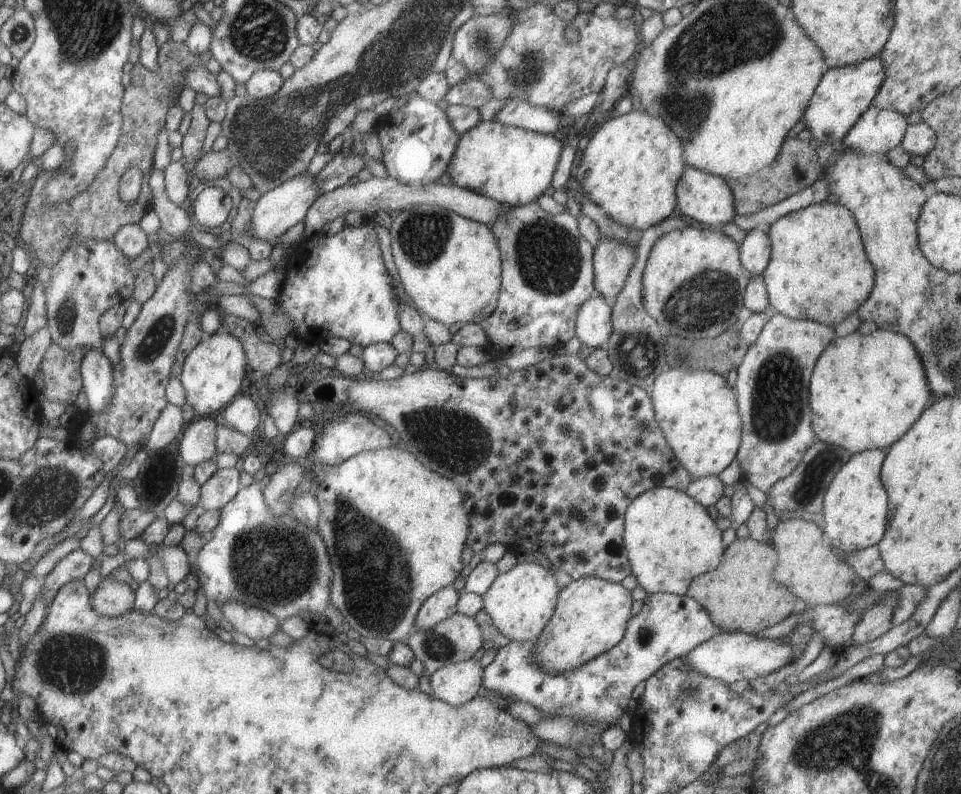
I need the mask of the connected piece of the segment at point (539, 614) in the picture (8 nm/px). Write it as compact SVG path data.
M520 559L514 568L493 580L483 594L482 608L509 641L535 642L553 615L559 590L553 576L543 566Z

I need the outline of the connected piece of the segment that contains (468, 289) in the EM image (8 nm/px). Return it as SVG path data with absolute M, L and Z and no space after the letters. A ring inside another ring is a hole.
M421 204L392 215L389 235L391 255L399 280L417 311L445 327L451 324L479 323L492 314L498 302L501 276L500 253L489 227L445 208Z

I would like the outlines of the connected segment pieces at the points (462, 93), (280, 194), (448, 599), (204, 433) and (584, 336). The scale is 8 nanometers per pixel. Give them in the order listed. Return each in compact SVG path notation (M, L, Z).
M465 79L453 84L445 94L448 105L462 105L475 110L489 101L491 92L478 79Z
M300 174L292 177L279 184L279 187L261 194L257 202L254 202L251 219L246 226L247 232L253 236L253 239L267 243L273 242L297 222L304 220L308 209L318 195L314 186L314 177L311 174Z
M451 584L433 592L418 609L414 628L425 631L452 616L456 612L455 604L459 596L460 593L455 592Z
M195 417L183 428L178 445L182 464L195 467L198 463L210 460L215 454L214 431L216 423L211 418Z
M599 295L585 300L576 313L574 336L581 345L600 348L612 332L610 311L612 310Z

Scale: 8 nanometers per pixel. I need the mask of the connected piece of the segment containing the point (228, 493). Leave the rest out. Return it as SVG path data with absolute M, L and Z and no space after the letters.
M237 467L217 469L200 487L198 506L204 511L220 511L239 491L240 469Z

